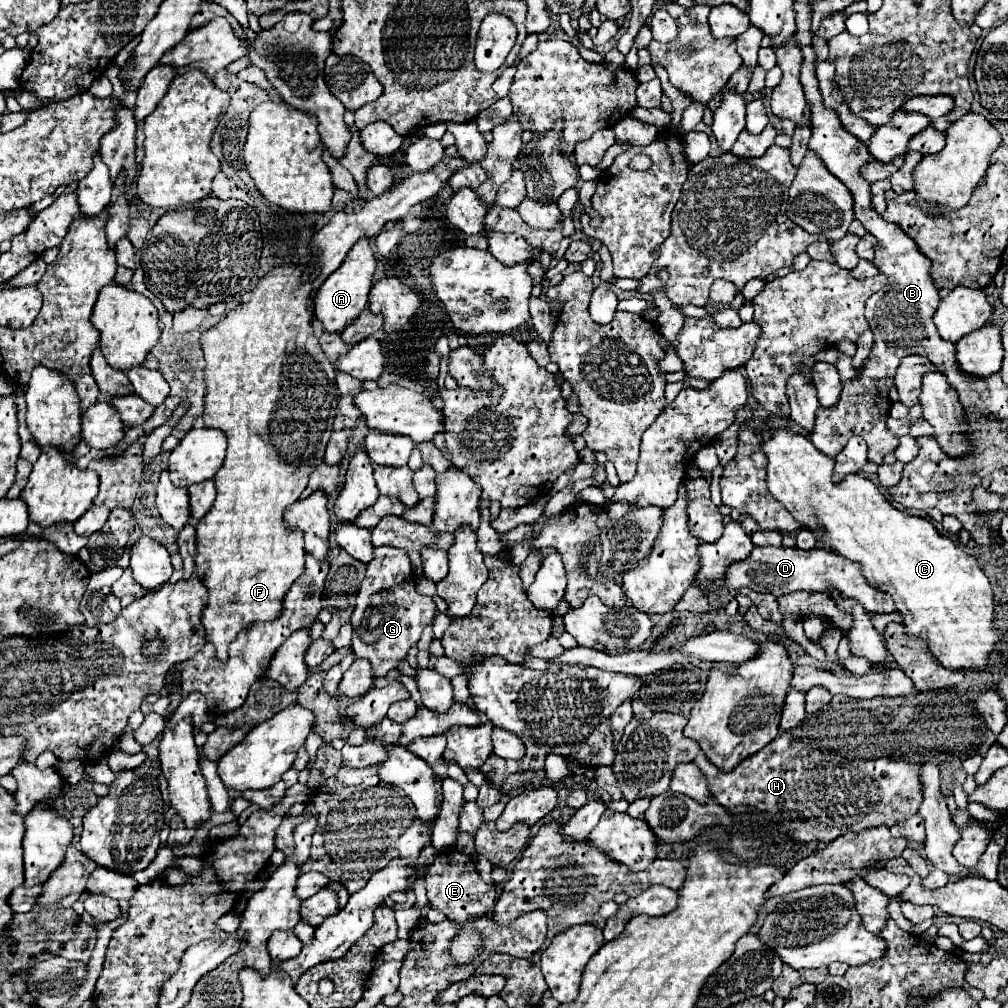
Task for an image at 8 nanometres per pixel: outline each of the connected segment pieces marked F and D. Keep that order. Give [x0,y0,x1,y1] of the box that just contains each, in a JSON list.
[[196,265,338,661],[722,547,894,613]]

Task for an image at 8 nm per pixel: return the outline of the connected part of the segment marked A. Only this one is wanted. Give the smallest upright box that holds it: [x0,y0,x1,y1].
[314,237,376,333]

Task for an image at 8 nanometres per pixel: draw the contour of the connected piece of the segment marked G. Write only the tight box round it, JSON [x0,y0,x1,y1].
[352,547,436,679]

